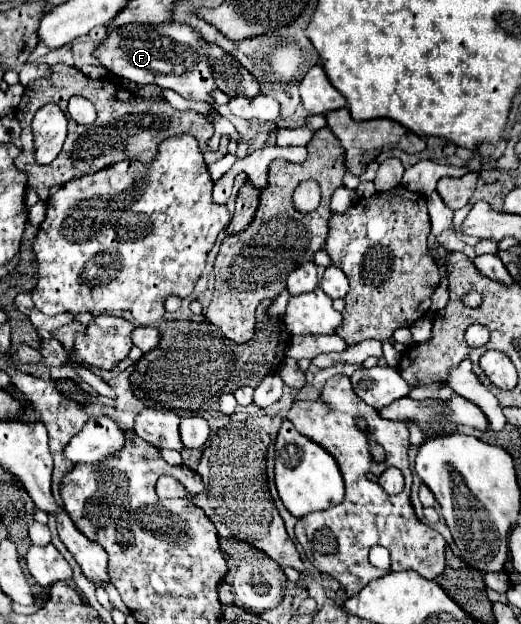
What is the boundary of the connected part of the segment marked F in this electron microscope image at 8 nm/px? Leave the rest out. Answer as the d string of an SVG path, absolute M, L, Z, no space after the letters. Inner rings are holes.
M131 23L119 29L109 29L105 41L93 51L93 57L99 59L111 75L123 77L137 85L157 85L161 89L171 89L185 99L209 101L209 93L215 87L209 61L203 55L201 35L191 27L179 23L159 23L143 25Z

